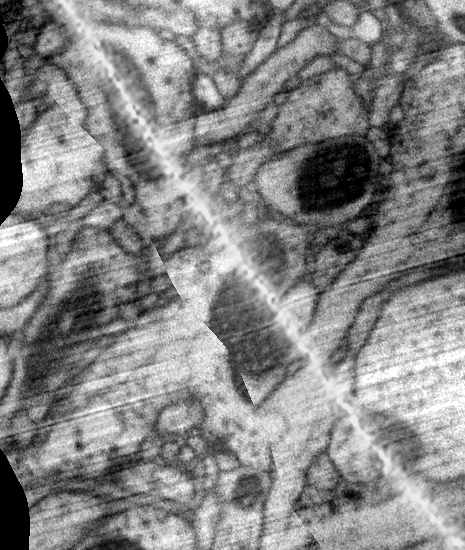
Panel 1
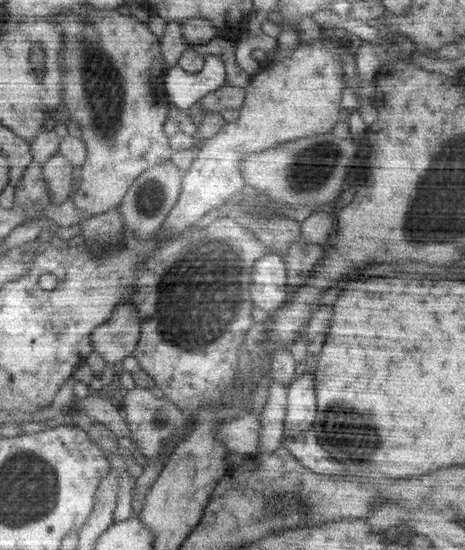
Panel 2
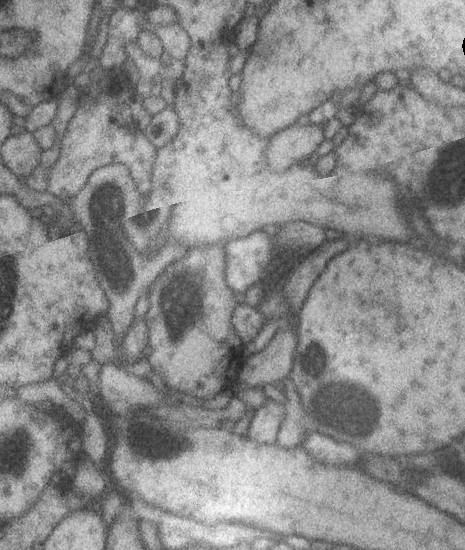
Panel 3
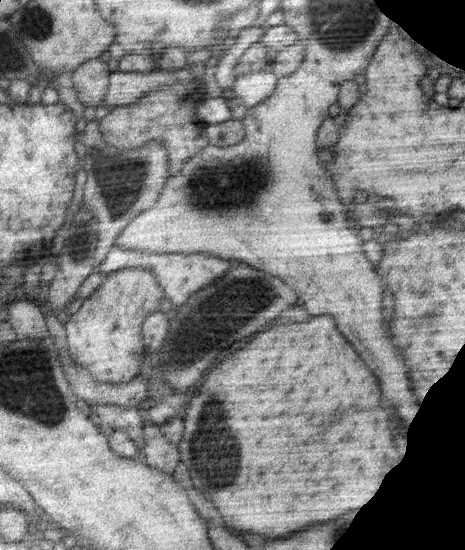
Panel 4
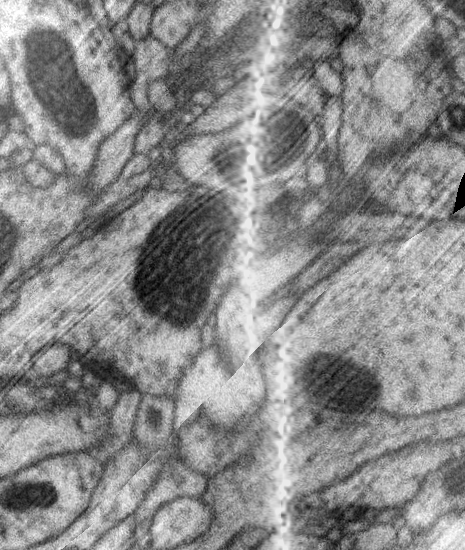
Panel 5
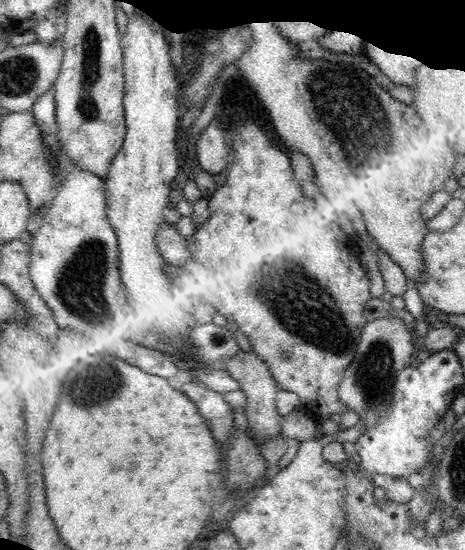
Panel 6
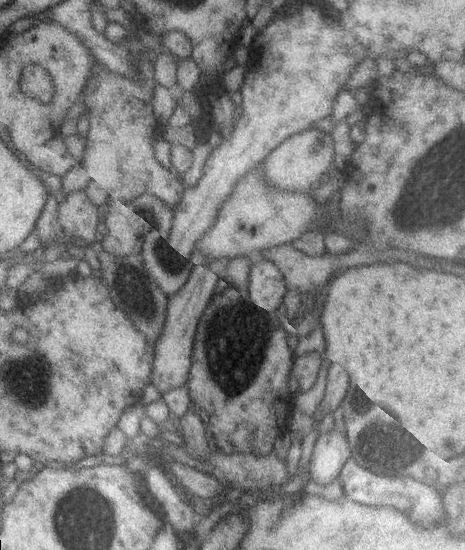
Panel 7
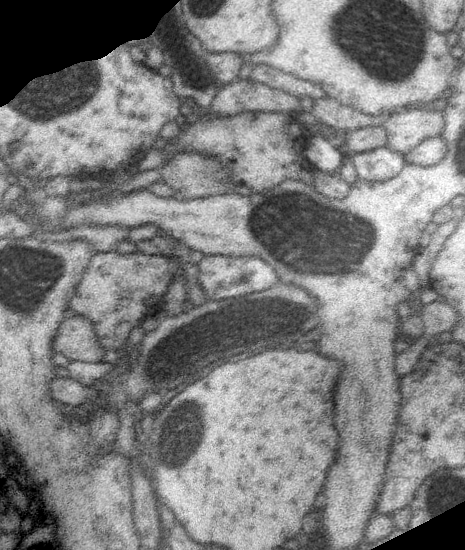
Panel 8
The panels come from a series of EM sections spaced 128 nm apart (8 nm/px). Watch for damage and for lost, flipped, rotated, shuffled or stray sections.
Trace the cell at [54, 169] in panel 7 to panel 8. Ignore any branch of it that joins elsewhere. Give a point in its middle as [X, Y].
[355, 32]

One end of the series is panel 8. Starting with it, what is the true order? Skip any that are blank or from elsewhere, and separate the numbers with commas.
8, 4, 3, 7, 2, 1, 5, 6

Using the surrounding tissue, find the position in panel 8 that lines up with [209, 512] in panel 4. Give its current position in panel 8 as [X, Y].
[143, 486]

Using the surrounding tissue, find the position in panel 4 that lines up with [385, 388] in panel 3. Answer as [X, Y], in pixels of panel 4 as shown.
[252, 464]

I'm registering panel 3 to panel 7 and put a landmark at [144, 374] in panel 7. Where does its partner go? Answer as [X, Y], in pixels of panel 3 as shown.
[95, 307]

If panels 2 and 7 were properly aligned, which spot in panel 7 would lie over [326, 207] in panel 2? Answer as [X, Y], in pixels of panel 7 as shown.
[319, 207]

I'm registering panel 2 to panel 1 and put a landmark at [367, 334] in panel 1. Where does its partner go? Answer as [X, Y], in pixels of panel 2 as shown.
[338, 326]

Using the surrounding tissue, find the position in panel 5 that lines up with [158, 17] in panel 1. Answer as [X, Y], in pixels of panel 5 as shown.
[89, 5]

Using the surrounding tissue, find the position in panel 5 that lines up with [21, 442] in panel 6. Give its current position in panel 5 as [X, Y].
[422, 440]

